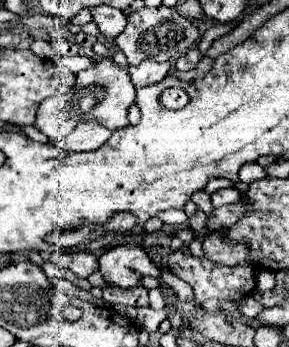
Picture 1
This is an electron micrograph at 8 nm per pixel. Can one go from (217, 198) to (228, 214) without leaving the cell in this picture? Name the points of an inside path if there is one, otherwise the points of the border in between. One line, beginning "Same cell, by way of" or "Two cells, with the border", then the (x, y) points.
Two cells, with the border (213, 208), (220, 208), (221, 206), (231, 205), (232, 203), (237, 203), (243, 200)

